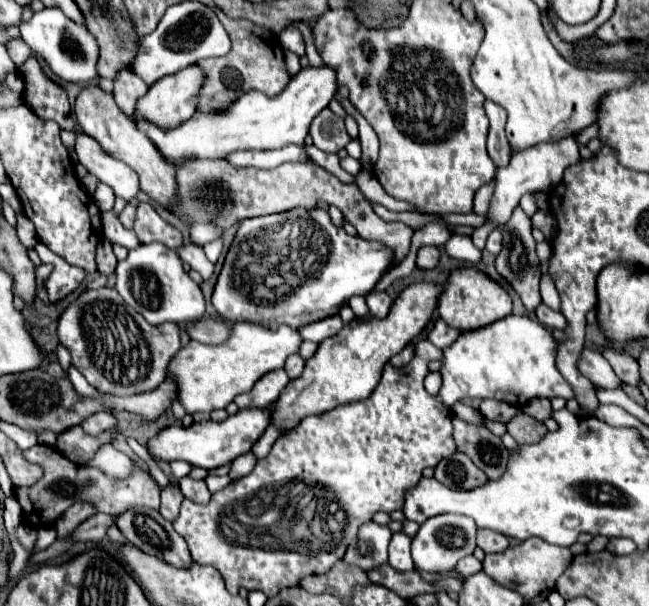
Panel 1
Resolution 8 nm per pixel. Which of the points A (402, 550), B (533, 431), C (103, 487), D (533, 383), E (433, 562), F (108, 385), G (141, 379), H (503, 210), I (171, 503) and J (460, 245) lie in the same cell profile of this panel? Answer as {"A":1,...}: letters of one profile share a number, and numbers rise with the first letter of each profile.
{"A":1,"B":2,"C":3,"D":4,"E":5,"F":6,"G":6,"H":7,"I":8,"J":9}

